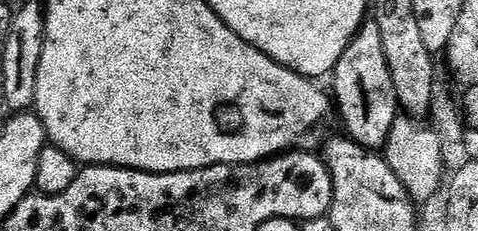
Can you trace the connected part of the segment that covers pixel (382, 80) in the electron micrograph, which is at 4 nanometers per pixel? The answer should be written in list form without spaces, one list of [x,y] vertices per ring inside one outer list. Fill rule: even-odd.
[[[368,20],[361,26],[335,66],[332,80],[336,110],[338,114],[340,112],[347,137],[365,150],[381,151],[389,140],[390,129],[400,116],[400,105],[376,21]]]

